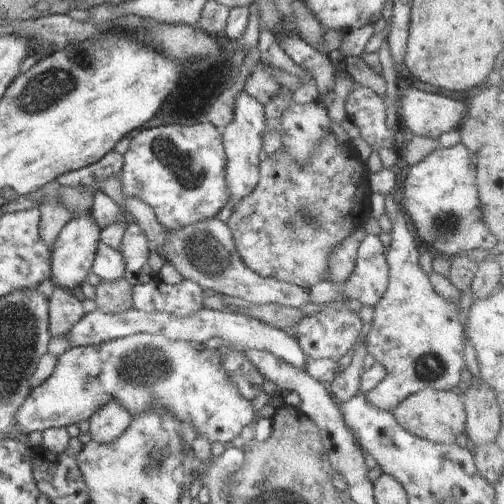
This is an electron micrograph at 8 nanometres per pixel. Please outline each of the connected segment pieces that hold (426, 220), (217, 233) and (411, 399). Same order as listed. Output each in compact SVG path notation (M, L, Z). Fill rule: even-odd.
M458 144L444 148L439 146L432 154L424 157L418 164L413 164L404 180L404 197L400 208L407 213L415 226L420 240L424 240L433 255L460 257L467 252L490 252L499 241L488 226L481 221L481 202L476 186L476 166L470 162L468 149Z
M125 197L124 206L135 223L142 228L142 232L145 232L152 250L164 256L166 263L172 265L184 280L195 282L204 292L213 290L218 294L241 298L252 304L276 303L290 308L304 306L312 300L305 288L270 277L262 277L250 268L246 268L236 250L230 228L218 216L184 226L180 230L166 230L155 218L152 208L142 200Z
M426 389L411 393L391 410L398 424L406 432L436 444L450 444L465 433L466 412L459 394L452 390Z

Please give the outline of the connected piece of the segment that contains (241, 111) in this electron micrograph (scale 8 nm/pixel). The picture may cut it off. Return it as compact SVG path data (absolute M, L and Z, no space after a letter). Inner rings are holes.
M246 90L238 92L235 98L235 111L232 122L223 131L223 146L227 156L226 163L226 184L228 184L228 194L230 200L238 204L244 196L252 192L259 181L258 153L262 150L262 136L266 130L264 118L264 106L253 96L250 96Z

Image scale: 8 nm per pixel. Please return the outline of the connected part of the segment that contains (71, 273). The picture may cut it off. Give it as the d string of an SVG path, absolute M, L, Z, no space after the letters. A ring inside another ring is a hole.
M92 215L72 217L70 222L62 228L51 250L51 280L54 286L71 290L87 280L95 261L98 240L101 240L100 232L101 228L96 224Z

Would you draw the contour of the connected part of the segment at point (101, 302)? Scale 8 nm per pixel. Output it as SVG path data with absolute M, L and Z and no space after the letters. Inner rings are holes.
M123 278L101 281L95 287L94 302L103 313L122 314L133 308L131 286Z

